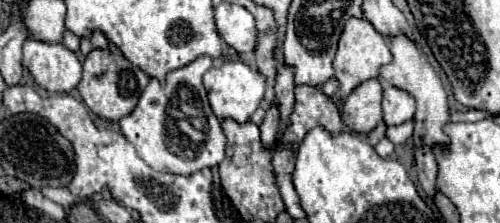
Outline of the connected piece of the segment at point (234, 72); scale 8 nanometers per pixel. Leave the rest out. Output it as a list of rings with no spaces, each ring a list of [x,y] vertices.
[[[224,62],[218,68],[210,68],[204,74],[204,88],[208,90],[208,100],[212,112],[218,118],[234,118],[238,124],[244,124],[252,112],[260,106],[264,96],[264,76],[252,70],[244,62]]]

